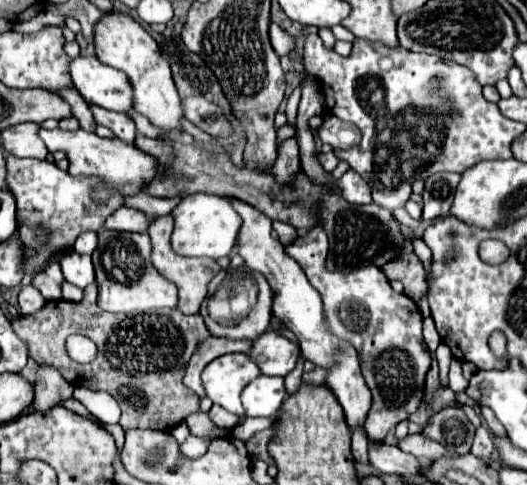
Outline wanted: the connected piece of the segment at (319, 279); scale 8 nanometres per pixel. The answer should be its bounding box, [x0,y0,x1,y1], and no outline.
[286,223,432,443]

